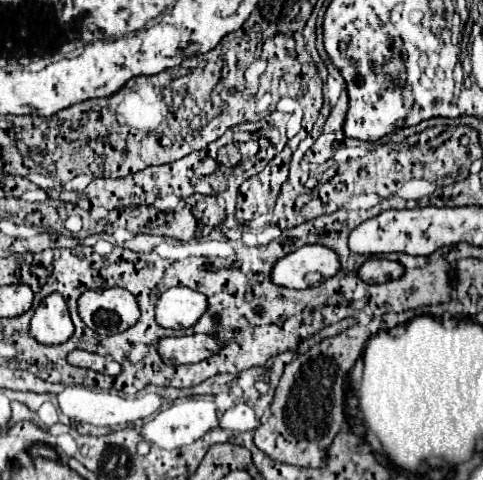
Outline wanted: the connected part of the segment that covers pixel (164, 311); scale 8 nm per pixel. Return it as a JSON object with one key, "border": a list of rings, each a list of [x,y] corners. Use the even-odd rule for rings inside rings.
{"border":[[[172,287],[158,297],[156,321],[168,329],[192,327],[208,309],[204,293],[190,287]]]}

